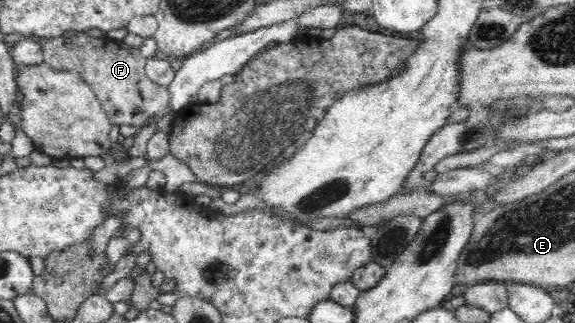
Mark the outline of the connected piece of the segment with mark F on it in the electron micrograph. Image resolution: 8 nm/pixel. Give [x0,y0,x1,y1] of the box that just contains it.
[42,32,170,127]

